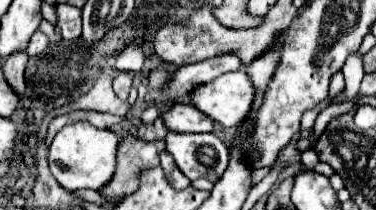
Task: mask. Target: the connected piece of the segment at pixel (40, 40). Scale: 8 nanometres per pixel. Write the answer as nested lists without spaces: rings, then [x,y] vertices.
[[[37,30],[37,32],[33,34],[29,46],[27,46],[27,54],[29,54],[29,56],[39,56],[39,54],[43,54],[43,52],[47,50],[47,46],[49,46],[49,38],[47,38],[43,32]]]

